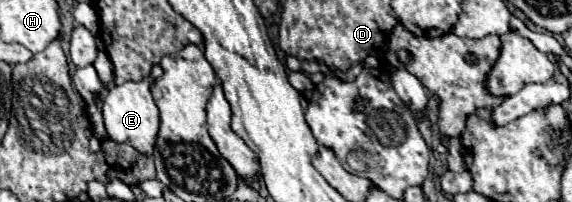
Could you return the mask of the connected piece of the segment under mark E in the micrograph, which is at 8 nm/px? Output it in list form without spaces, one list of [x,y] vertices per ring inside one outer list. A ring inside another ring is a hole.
[[[156,63],[156,65],[152,65],[152,71],[148,77],[144,77],[140,81],[128,81],[122,87],[114,87],[112,91],[108,91],[104,105],[102,105],[108,137],[114,139],[116,143],[130,143],[132,147],[136,147],[140,153],[144,153],[148,157],[152,155],[152,149],[154,149],[154,143],[158,137],[158,127],[160,127],[158,107],[156,107],[156,103],[152,99],[152,91],[150,91],[158,77],[162,77],[162,67]]]

